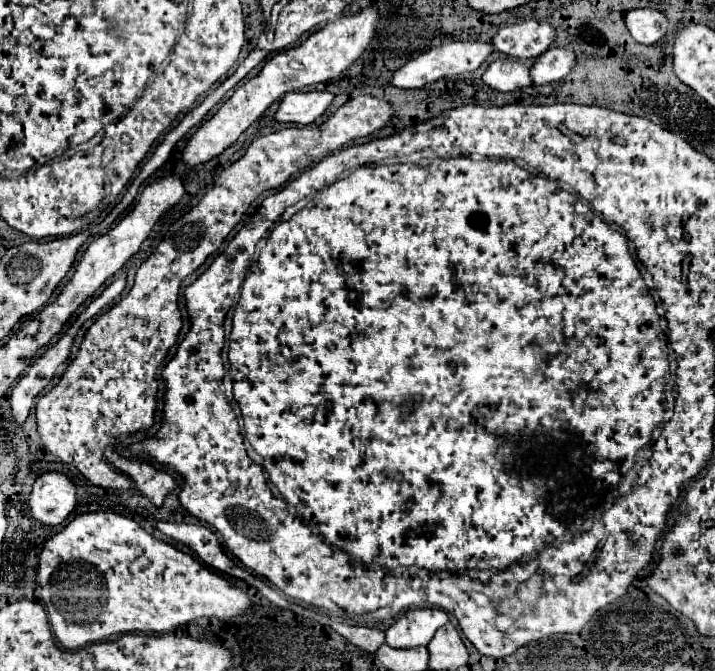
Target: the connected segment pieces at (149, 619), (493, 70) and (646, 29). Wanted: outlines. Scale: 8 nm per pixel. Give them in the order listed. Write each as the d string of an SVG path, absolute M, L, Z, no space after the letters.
M112 511L84 513L74 517L68 527L46 541L40 561L42 563L38 565L36 577L42 591L40 601L44 601L54 635L64 649L78 649L88 643L100 643L112 635L124 635L130 631L170 631L200 617L236 621L238 617L250 615L250 599L242 589L230 585L218 573L208 571L184 551L154 539L133 519Z
M500 57L494 61L482 75L482 81L496 91L514 91L532 85L528 67L510 57Z
M632 9L624 17L626 29L642 45L654 45L666 35L668 21L656 9Z

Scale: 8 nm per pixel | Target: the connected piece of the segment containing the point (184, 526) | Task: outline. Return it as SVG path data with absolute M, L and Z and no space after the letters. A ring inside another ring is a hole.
M156 523L156 529L164 535L188 545L204 565L214 567L216 571L230 573L234 561L222 549L216 533L206 525L188 525L188 523Z

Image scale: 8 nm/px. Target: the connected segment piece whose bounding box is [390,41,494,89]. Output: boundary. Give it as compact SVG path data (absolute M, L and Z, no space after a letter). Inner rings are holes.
M448 41L436 49L430 49L428 53L408 61L404 67L400 67L392 79L390 79L390 85L394 87L400 87L400 89L420 89L432 81L438 81L442 77L448 77L448 75L462 75L462 73L470 73L470 71L476 71L484 59L492 53L492 43L482 43L482 41Z

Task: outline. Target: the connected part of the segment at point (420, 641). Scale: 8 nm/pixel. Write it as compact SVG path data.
M416 607L402 615L386 631L386 643L390 647L416 647L428 645L438 627L448 623L448 615L436 607Z

